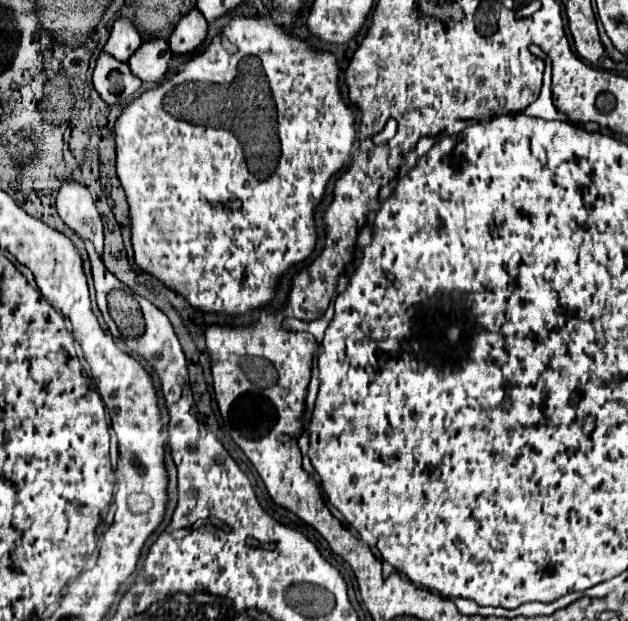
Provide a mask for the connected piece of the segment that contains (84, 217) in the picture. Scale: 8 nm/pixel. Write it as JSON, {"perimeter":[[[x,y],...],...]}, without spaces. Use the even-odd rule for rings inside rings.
{"perimeter":[[[65,181],[57,195],[57,211],[63,223],[83,241],[91,241],[95,251],[103,255],[103,225],[95,209],[91,193],[75,181]]]}

